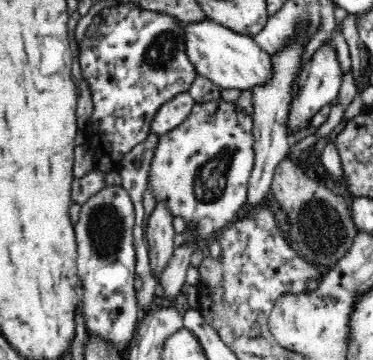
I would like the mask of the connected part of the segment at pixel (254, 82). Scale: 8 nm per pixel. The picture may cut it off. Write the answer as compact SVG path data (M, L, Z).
M212 20L182 23L185 28L188 57L199 75L207 77L217 87L252 91L256 86L271 82L273 65L271 55L260 48L253 36L242 35Z

